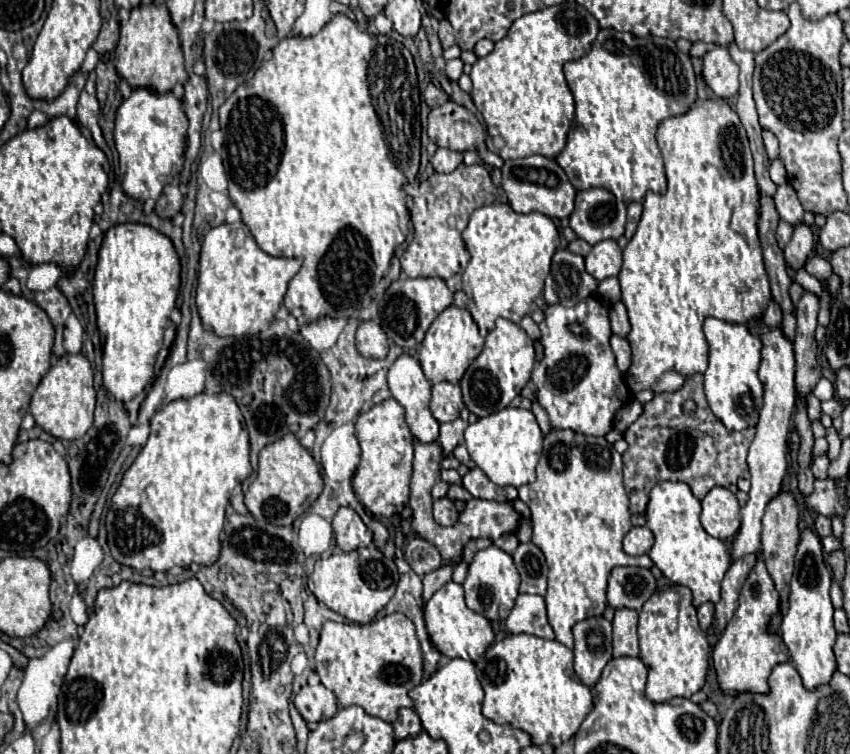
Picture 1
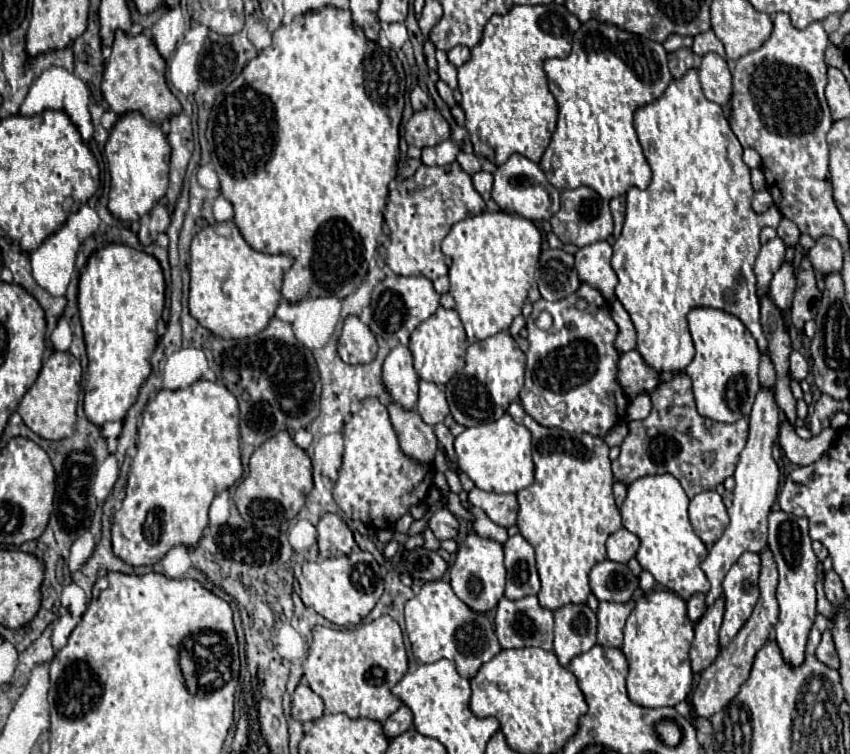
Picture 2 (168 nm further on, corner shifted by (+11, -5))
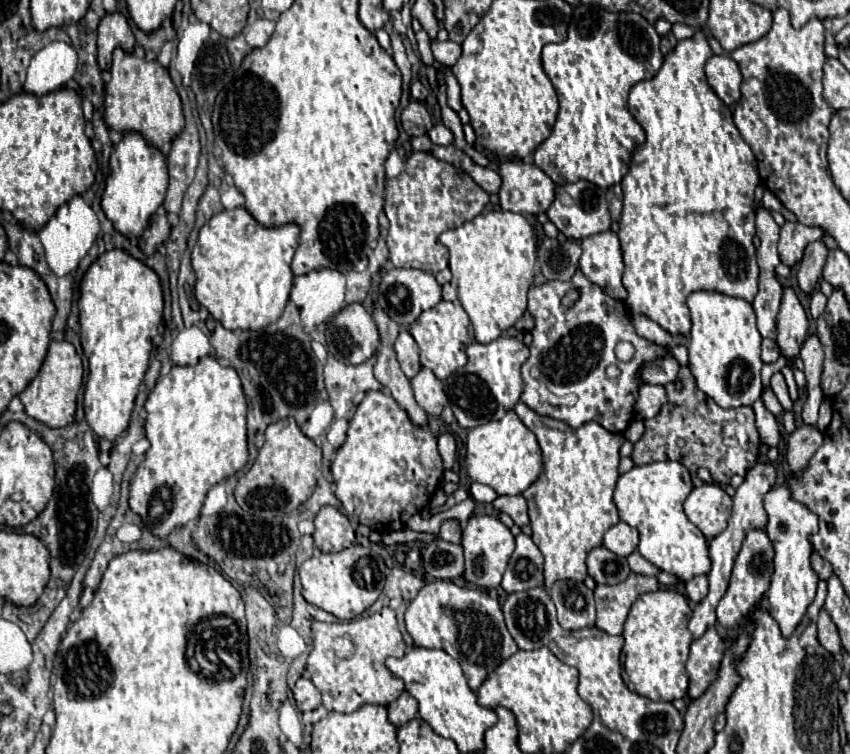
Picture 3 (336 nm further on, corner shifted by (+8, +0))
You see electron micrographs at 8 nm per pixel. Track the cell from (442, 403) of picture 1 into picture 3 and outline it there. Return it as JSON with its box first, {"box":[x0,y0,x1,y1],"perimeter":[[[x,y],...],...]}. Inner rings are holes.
{"box":[410,368,448,416],"perimeter":[[[420,368],[420,372],[410,380],[414,388],[416,402],[426,410],[428,416],[440,416],[448,398],[444,394],[444,384],[430,372],[428,368]]]}

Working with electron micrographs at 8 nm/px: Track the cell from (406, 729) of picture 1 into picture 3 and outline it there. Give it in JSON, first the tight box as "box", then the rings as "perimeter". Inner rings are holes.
{"box":[388,692,418,728],"perimeter":[[[402,692],[398,700],[388,704],[388,720],[396,728],[400,728],[406,722],[410,722],[412,718],[416,718],[416,714],[418,714],[418,702],[408,692]]]}

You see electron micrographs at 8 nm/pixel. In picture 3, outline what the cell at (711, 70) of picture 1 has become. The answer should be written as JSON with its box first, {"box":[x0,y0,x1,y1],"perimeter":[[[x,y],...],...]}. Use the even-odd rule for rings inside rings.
{"box":[704,54,742,106],"perimeter":[[[720,54],[720,56],[712,56],[706,62],[704,70],[706,70],[706,80],[710,88],[718,94],[718,98],[726,106],[732,106],[740,98],[742,76],[740,76],[738,64],[728,54]]]}

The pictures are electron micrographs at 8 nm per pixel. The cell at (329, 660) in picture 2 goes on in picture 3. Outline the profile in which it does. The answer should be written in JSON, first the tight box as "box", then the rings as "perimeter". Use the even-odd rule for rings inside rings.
{"box":[306,608,404,714],"perimeter":[[[382,608],[372,616],[350,622],[314,622],[312,652],[308,656],[306,670],[310,672],[314,686],[320,690],[326,710],[350,714],[366,704],[388,706],[404,692],[404,684],[390,674],[384,662],[390,656],[404,656],[404,648],[392,608]]]}

